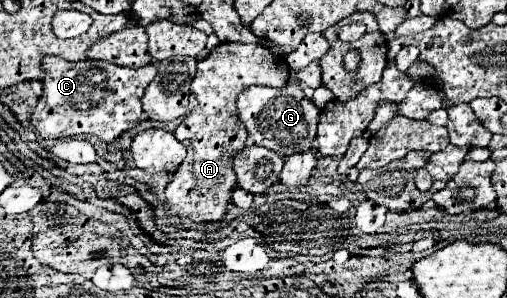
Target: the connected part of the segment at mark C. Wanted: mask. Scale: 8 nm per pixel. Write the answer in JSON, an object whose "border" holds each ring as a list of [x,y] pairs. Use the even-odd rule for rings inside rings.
{"border":[[[45,57],[43,95],[31,115],[31,123],[45,139],[65,139],[73,135],[93,133],[101,141],[115,141],[125,131],[139,125],[143,119],[141,97],[145,87],[157,75],[153,63],[139,69],[117,67],[99,59],[87,59],[83,63],[69,63],[61,57]]]}

